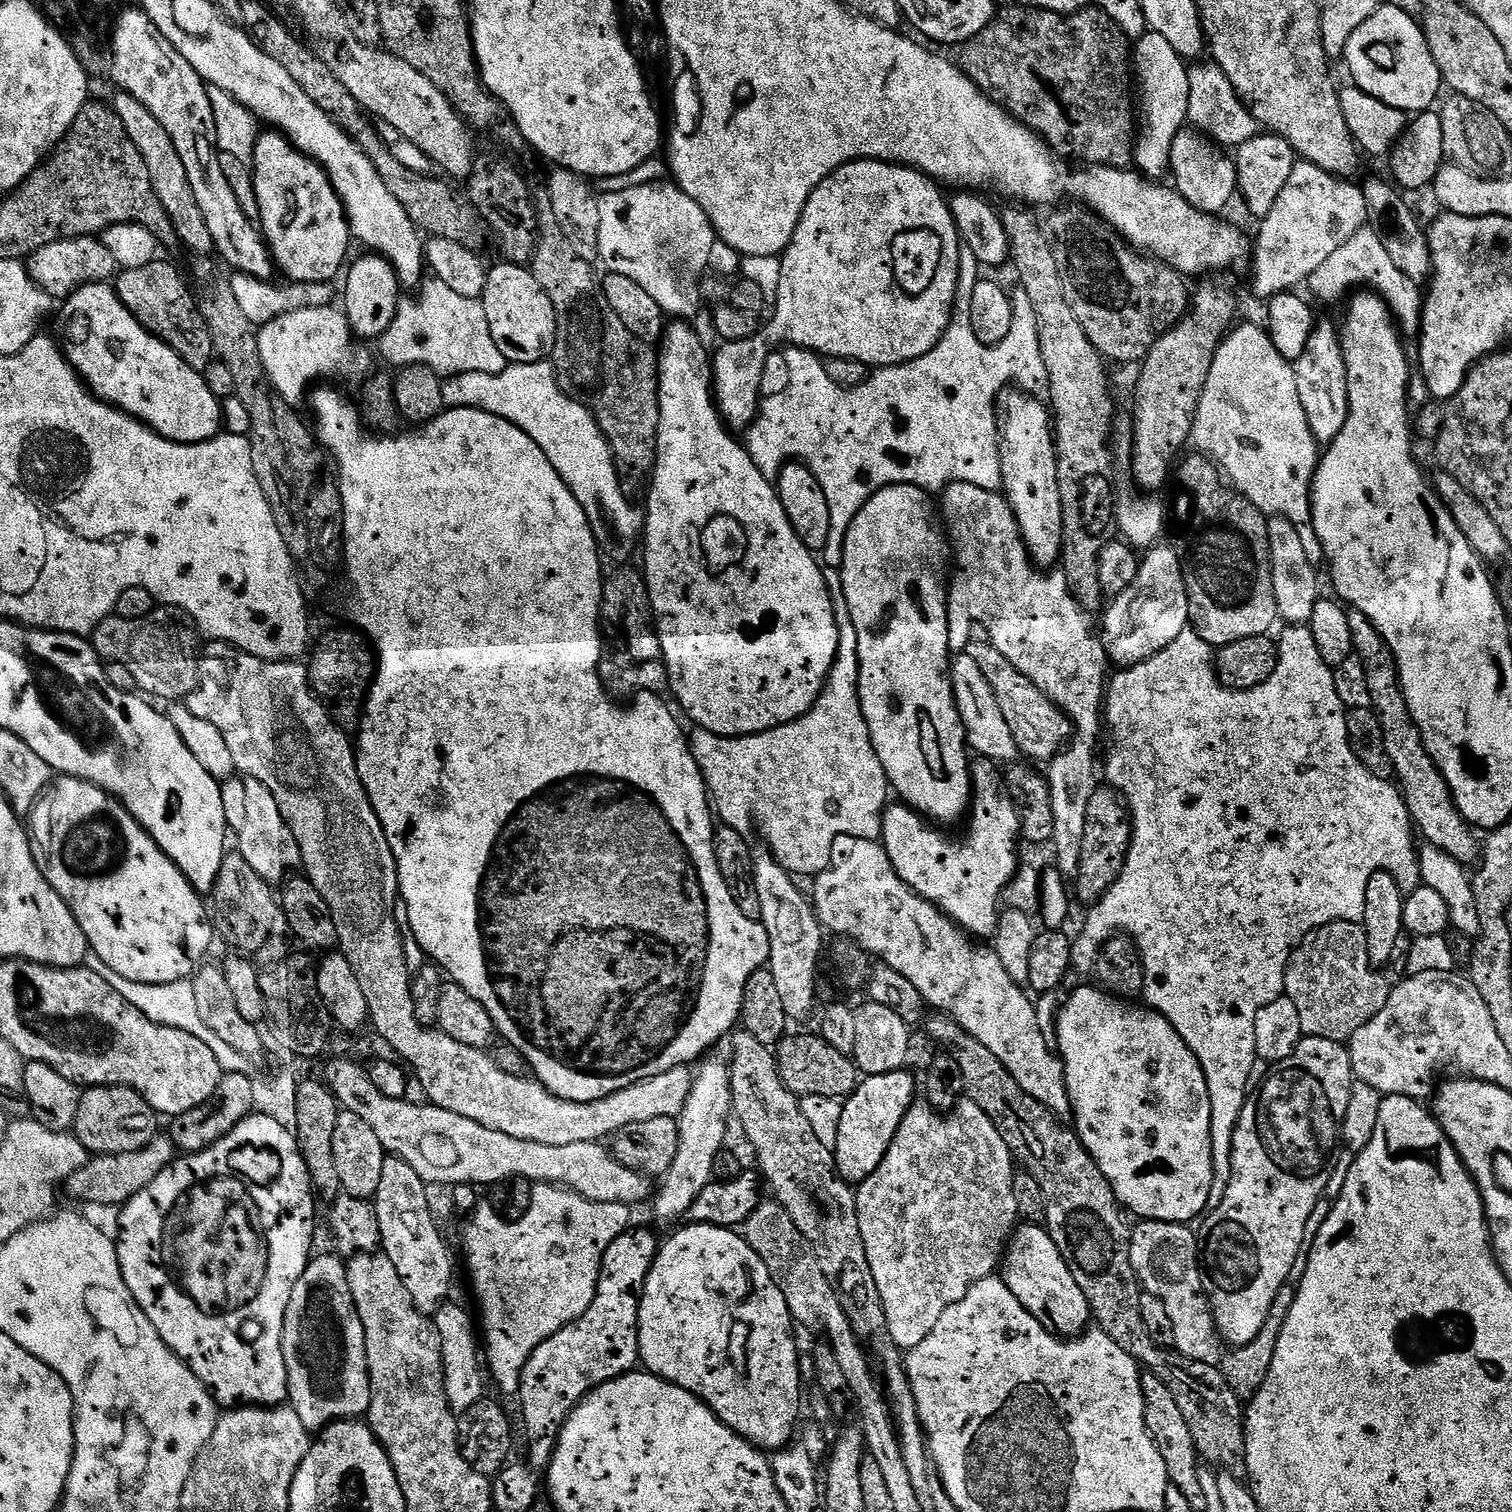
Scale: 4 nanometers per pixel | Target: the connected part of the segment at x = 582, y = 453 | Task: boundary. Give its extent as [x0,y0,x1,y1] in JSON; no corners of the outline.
[442,362,644,540]

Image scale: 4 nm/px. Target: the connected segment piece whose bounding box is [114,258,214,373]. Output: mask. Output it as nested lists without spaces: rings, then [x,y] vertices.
[[[157,258],[146,266],[125,267],[115,277],[114,287],[118,298],[122,298],[140,325],[169,344],[195,372],[203,373],[204,368],[214,360],[207,322],[204,321],[197,301],[194,298],[192,301],[192,292],[174,265],[167,264],[163,258]]]

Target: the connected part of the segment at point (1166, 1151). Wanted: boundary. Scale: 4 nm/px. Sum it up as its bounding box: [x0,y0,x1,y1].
[1055,987,1214,1224]

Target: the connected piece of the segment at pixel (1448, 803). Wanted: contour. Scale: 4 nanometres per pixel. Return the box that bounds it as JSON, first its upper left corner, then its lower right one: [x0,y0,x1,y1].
[1347,607,1478,862]

